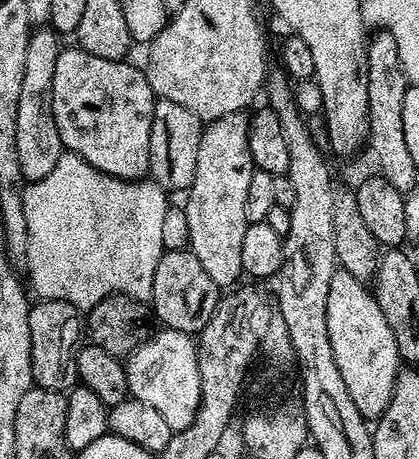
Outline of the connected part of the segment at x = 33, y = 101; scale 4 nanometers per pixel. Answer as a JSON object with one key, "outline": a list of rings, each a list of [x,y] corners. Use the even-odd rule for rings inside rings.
{"outline":[[[38,28],[31,33],[28,52],[24,52],[24,81],[20,87],[20,105],[16,107],[16,156],[20,156],[20,172],[27,183],[48,176],[64,152],[52,116],[52,76],[60,49],[58,41],[59,35],[53,29]]]}

